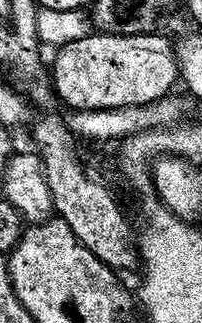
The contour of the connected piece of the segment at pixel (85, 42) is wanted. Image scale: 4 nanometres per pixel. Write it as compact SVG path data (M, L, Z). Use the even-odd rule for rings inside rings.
M95 31L62 45L54 52L55 93L70 110L112 110L162 99L180 80L175 45L162 35L121 36Z

